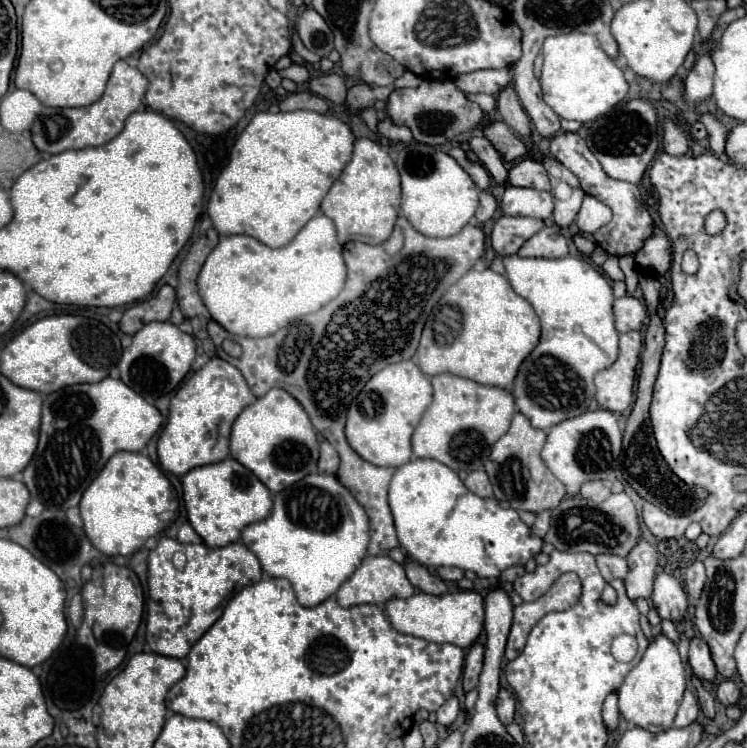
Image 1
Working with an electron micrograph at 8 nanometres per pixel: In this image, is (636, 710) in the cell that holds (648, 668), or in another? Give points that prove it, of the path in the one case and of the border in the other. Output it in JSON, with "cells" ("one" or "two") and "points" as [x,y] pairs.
{"cells":"one","points":[[639,690]]}

